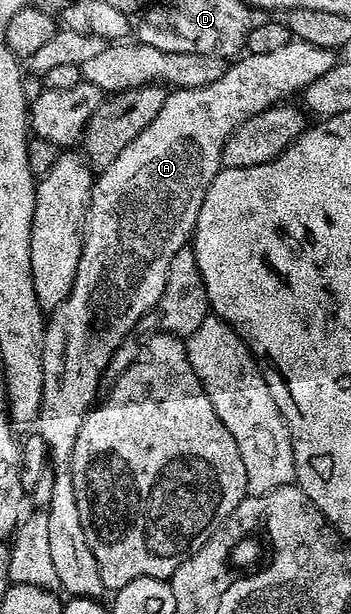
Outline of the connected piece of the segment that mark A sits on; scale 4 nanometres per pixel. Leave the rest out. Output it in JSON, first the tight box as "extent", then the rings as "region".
{"extent":[36,38,335,598],"region":[[[293,38],[288,42],[288,46],[269,52],[269,54],[243,55],[237,62],[231,63],[229,67],[227,67],[225,74],[220,78],[216,78],[216,82],[208,82],[208,86],[200,86],[199,88],[180,88],[171,91],[166,97],[164,106],[160,106],[160,114],[156,114],[156,118],[152,118],[152,122],[148,122],[148,126],[144,126],[144,130],[140,130],[140,134],[136,134],[136,138],[132,138],[132,142],[128,142],[128,146],[124,146],[123,152],[118,155],[116,162],[112,162],[112,166],[108,166],[104,171],[97,173],[94,189],[90,195],[90,213],[86,216],[86,241],[82,247],[80,266],[76,270],[76,282],[72,286],[72,290],[68,294],[68,298],[65,302],[54,309],[53,312],[49,313],[48,319],[46,320],[46,333],[44,334],[44,346],[42,347],[42,369],[44,370],[42,405],[38,411],[36,421],[36,427],[38,427],[36,428],[37,435],[44,438],[49,459],[53,464],[52,471],[54,473],[52,498],[46,510],[48,518],[49,551],[50,554],[52,554],[56,577],[59,579],[58,588],[61,589],[61,591],[66,591],[67,593],[65,595],[67,597],[88,596],[98,598],[101,597],[104,592],[102,579],[100,578],[100,570],[96,566],[96,554],[92,554],[92,546],[88,546],[88,538],[84,534],[84,522],[80,522],[80,506],[76,506],[76,486],[72,482],[70,459],[72,458],[72,450],[76,446],[76,434],[80,430],[80,426],[84,422],[87,412],[95,407],[96,401],[99,399],[98,387],[102,384],[102,375],[105,374],[106,367],[109,366],[110,359],[114,356],[114,351],[125,342],[126,335],[137,326],[138,319],[140,319],[145,312],[153,313],[155,309],[157,309],[158,299],[164,294],[164,286],[168,278],[168,270],[172,266],[172,258],[180,249],[187,247],[188,241],[193,237],[196,218],[200,214],[200,206],[204,202],[204,194],[208,194],[208,186],[212,186],[212,178],[216,178],[216,174],[222,168],[224,142],[228,142],[230,135],[244,122],[248,122],[248,118],[260,114],[265,108],[275,107],[279,102],[285,101],[282,100],[285,96],[290,96],[293,92],[294,95],[301,93],[302,89],[307,88],[312,82],[316,82],[316,78],[320,78],[320,74],[328,74],[328,70],[332,70],[332,66],[335,62],[335,49],[312,46],[308,42],[295,40]]]}

